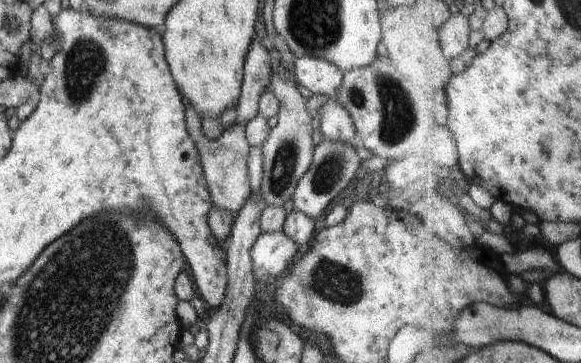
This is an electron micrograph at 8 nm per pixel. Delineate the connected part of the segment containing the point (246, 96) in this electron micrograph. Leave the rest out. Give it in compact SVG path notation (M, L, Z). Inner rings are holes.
M254 36L244 58L244 77L241 94L236 104L238 118L235 123L249 122L259 114L258 102L264 91L269 90L271 77L269 50Z

